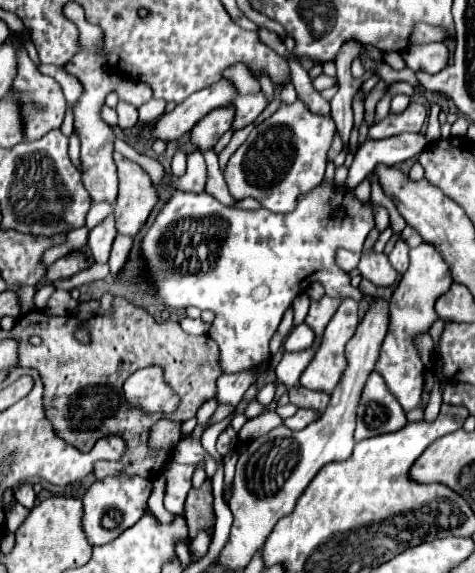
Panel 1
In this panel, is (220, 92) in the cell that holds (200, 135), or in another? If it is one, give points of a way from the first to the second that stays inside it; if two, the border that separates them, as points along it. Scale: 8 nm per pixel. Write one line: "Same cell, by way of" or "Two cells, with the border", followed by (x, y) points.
Two cells, with the border (190, 132), (213, 109), (228, 107), (230, 104), (233, 104)

